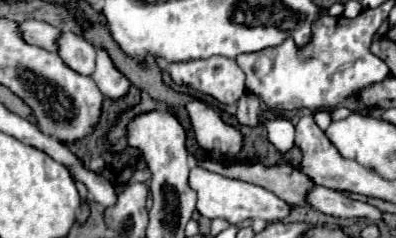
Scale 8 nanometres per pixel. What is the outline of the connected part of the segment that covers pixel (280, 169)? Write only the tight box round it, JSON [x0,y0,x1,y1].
[198,160,314,208]

